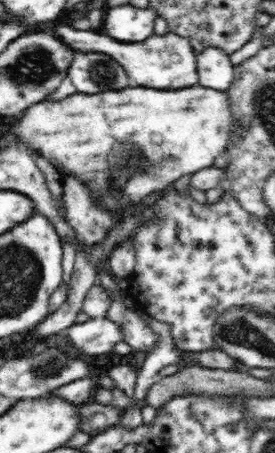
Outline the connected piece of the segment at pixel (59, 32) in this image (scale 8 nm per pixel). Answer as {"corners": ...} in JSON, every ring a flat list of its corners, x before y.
{"corners":[[60,23,51,26,33,25,31,32,48,32,55,34,73,51,105,53,112,56,128,74,131,87,156,88,157,90,177,90,180,88,199,85,196,69,196,56,189,44,189,39,179,36,173,31,164,35,153,33,149,38,136,43,124,43,92,30,78,30,73,24]]}

